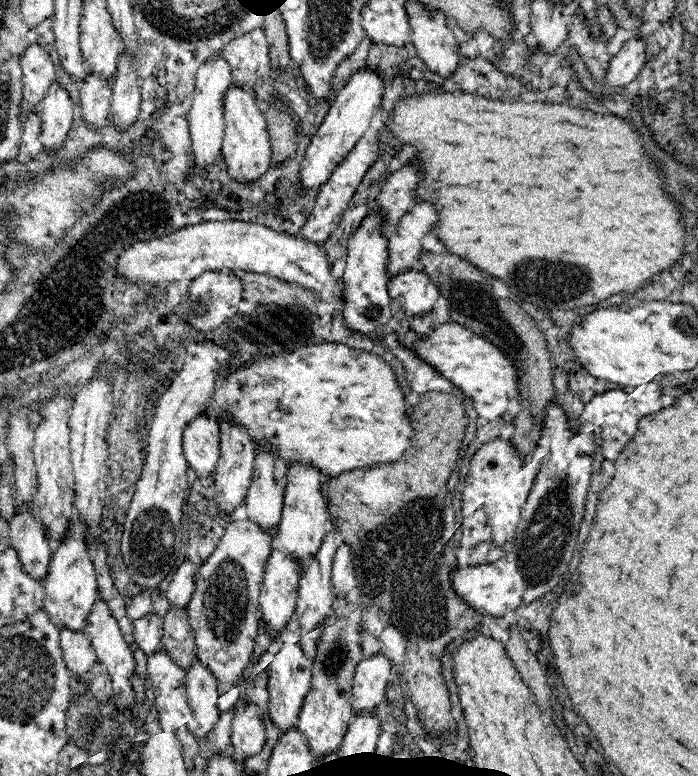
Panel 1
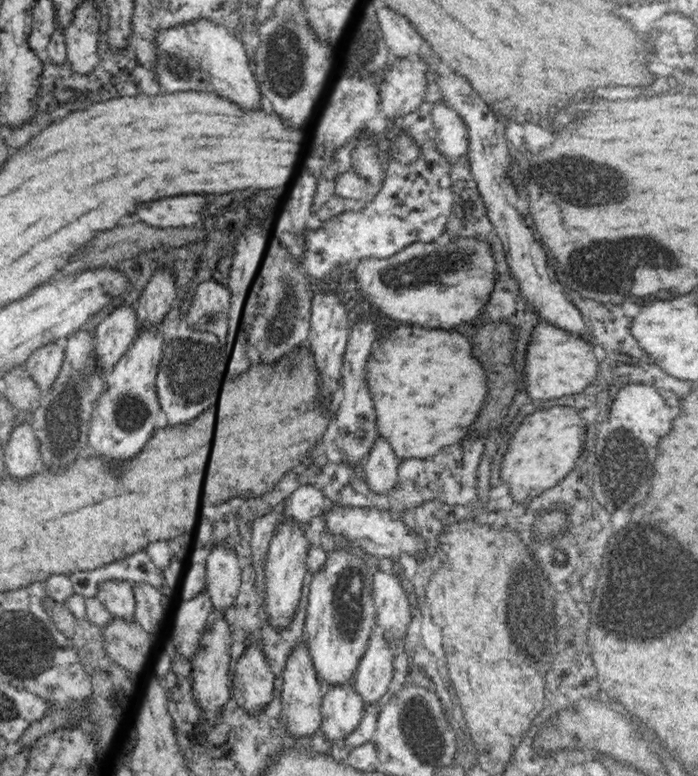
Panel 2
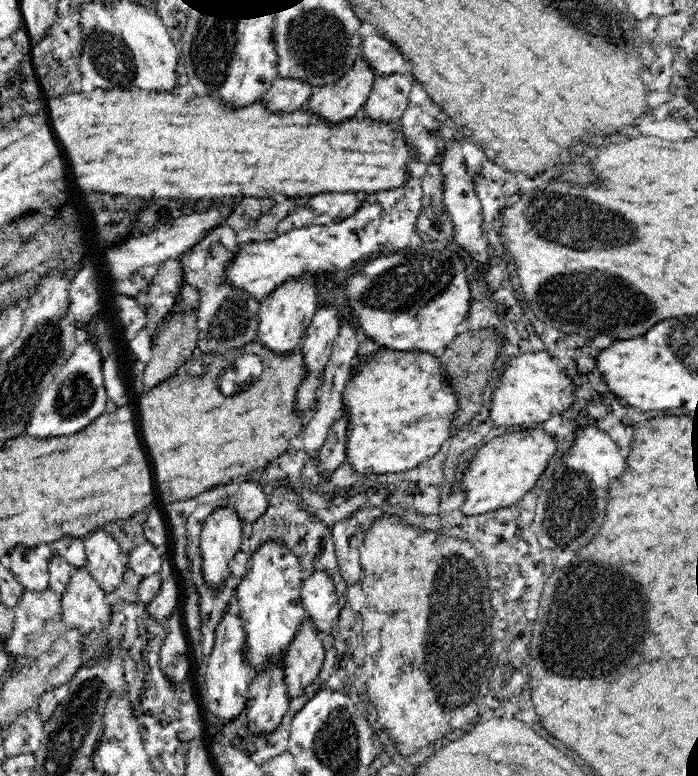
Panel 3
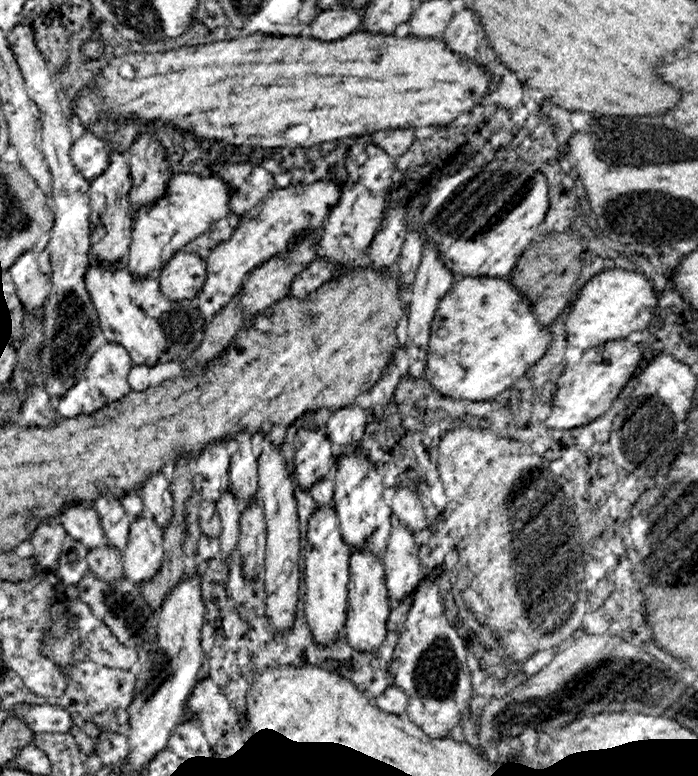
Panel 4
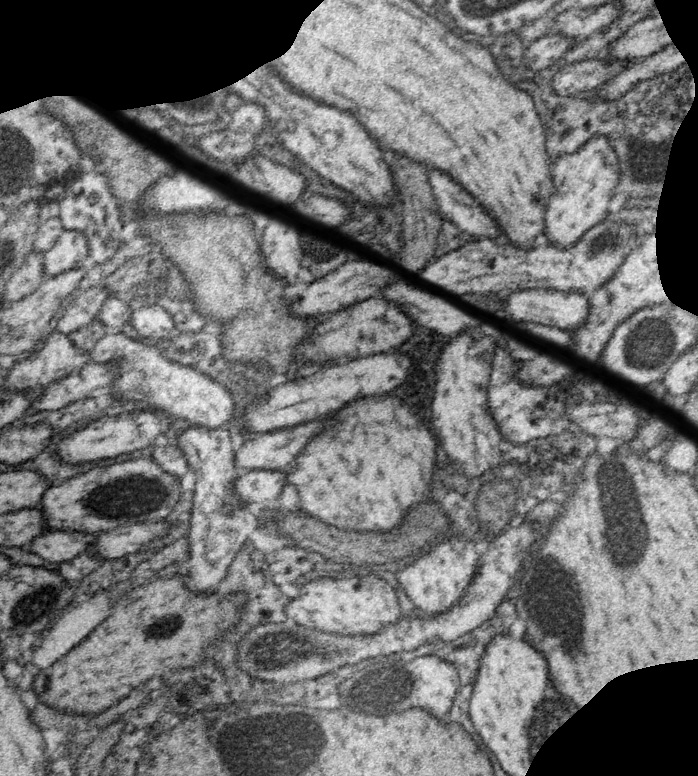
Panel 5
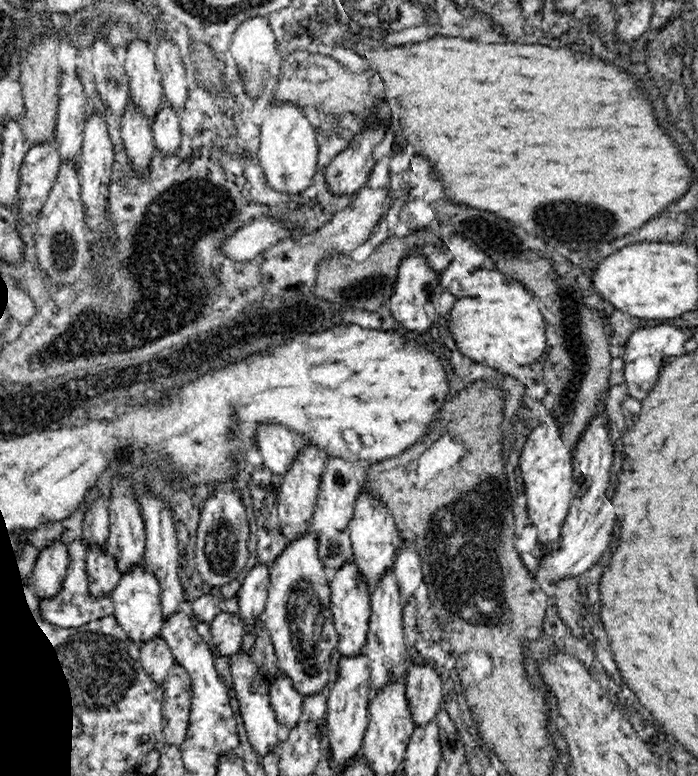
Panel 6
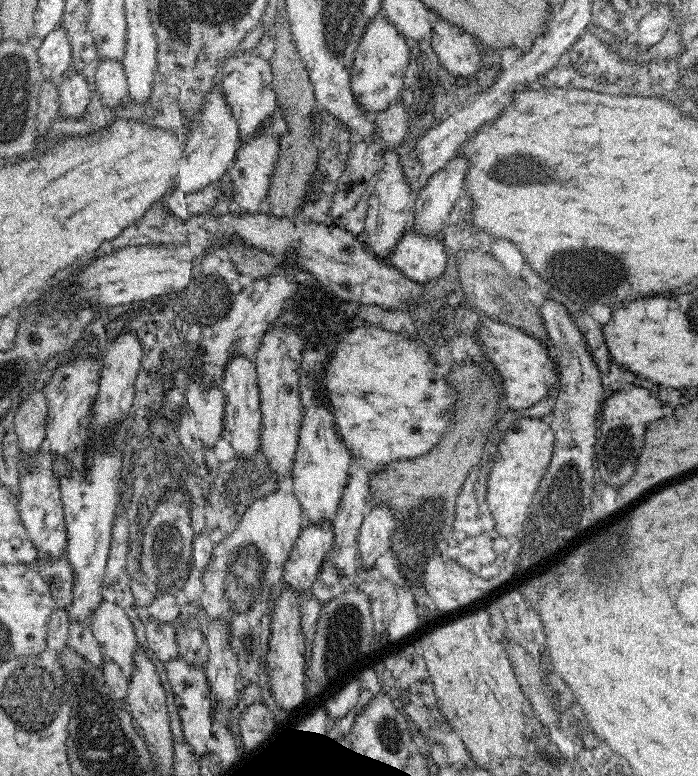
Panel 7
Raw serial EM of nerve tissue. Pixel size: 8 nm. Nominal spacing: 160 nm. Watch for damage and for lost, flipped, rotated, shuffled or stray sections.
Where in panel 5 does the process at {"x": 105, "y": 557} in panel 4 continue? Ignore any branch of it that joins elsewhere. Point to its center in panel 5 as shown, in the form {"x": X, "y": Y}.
{"x": 28, "y": 277}

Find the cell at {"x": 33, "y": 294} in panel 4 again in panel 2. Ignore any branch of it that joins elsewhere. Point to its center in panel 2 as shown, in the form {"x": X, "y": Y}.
{"x": 43, "y": 366}

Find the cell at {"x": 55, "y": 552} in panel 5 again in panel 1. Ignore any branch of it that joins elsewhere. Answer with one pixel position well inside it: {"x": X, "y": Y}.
{"x": 359, "y": 747}

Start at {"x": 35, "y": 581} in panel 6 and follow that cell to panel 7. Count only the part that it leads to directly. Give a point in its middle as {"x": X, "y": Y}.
{"x": 7, "y": 541}

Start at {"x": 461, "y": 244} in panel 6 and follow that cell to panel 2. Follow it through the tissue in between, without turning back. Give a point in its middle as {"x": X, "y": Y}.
{"x": 413, "y": 206}

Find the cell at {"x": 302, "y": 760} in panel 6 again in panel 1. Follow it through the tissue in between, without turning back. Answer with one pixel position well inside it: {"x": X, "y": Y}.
{"x": 249, "y": 736}

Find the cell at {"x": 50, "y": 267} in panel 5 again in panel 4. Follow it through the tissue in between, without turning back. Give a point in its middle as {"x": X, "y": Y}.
{"x": 81, "y": 520}

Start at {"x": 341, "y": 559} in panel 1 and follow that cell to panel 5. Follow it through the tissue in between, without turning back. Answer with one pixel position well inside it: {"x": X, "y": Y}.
{"x": 258, "y": 487}

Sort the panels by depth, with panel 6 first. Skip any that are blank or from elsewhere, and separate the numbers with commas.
6, 1, 7, 5, 2, 3, 4

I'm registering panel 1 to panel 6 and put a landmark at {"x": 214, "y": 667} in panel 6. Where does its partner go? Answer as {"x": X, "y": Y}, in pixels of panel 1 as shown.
{"x": 135, "y": 675}

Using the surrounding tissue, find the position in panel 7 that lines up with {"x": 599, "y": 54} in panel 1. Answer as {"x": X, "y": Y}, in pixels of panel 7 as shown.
{"x": 612, "y": 40}

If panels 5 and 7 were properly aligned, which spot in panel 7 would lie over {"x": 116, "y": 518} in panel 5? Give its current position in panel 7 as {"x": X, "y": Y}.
{"x": 362, "y": 645}

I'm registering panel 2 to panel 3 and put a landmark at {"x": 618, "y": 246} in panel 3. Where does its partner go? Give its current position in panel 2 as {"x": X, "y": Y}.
{"x": 663, "y": 214}

